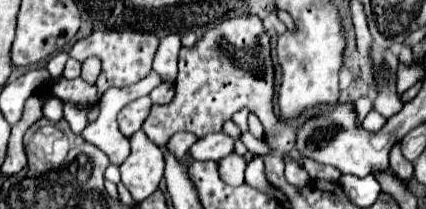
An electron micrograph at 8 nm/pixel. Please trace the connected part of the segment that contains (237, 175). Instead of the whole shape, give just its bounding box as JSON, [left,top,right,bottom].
[218,153,248,187]

